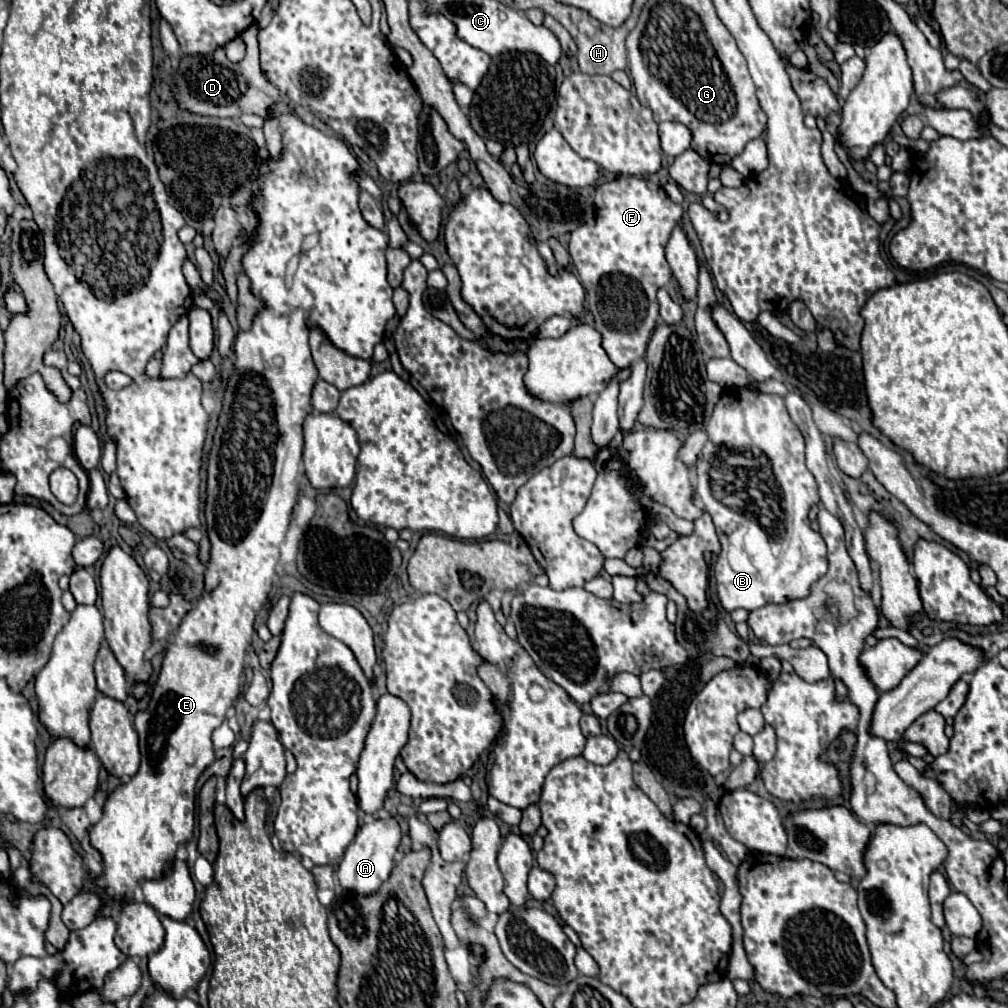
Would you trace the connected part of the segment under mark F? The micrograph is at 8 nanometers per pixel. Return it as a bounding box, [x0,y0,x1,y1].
[570,176,682,370]

